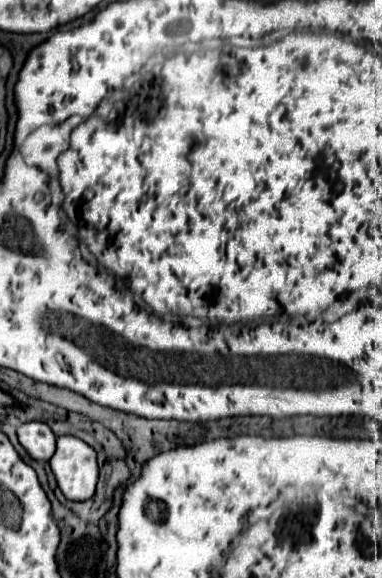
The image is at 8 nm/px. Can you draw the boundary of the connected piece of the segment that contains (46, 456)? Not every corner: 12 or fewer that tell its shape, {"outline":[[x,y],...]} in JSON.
{"outline":[[27,421],[17,429],[21,447],[35,461],[49,461],[55,433],[47,423]]}

